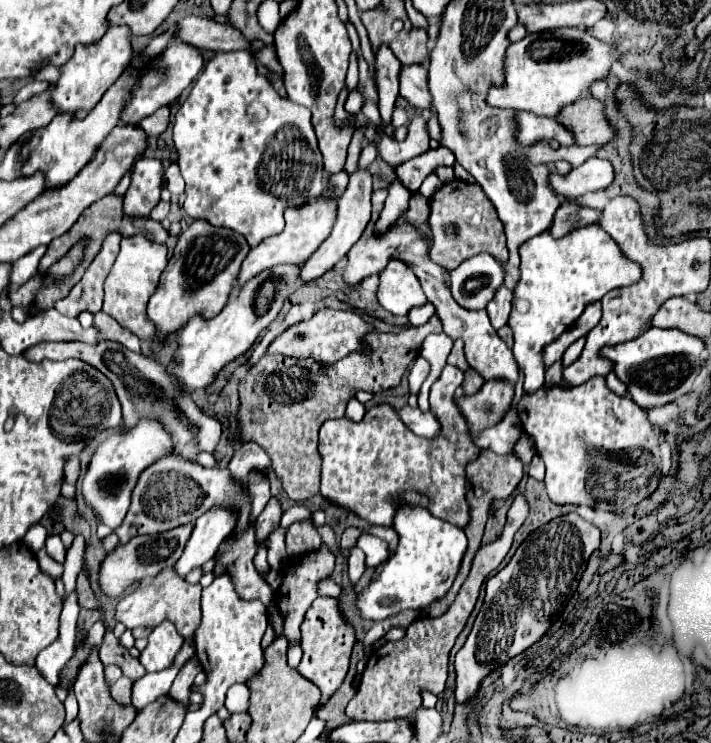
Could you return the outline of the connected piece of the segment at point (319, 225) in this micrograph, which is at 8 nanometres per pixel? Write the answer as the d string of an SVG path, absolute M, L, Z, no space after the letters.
M318 197L314 199L312 203L306 203L304 207L300 209L288 209L284 211L284 219L286 219L286 227L282 233L274 235L274 237L268 237L264 239L264 243L260 243L260 247L254 247L248 257L244 259L242 267L240 267L240 273L238 273L238 279L234 283L234 289L232 293L236 293L238 289L242 289L242 285L246 281L250 281L252 277L260 275L262 271L268 271L276 265L302 265L320 245L322 241L330 235L332 231L332 223L336 219L336 203L338 201L326 201L324 197Z

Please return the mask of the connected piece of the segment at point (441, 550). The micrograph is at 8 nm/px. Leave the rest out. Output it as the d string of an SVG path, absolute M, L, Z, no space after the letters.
M402 507L394 519L398 547L394 557L382 567L376 579L370 579L356 593L356 609L362 619L382 621L404 609L422 609L440 599L452 587L462 555L466 551L466 535L462 529L428 515L421 507Z

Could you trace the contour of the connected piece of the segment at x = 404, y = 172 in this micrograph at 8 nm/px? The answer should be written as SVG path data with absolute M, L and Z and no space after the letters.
M438 147L438 149L430 149L424 155L418 155L410 161L404 161L400 165L394 167L396 177L400 179L400 183L412 193L416 195L422 181L436 169L436 167L454 167L456 159L452 155L452 151L448 151L446 147Z

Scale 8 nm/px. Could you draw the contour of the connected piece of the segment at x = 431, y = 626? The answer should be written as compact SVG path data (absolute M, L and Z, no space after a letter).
M518 495L508 511L508 521L506 521L502 533L498 535L498 539L492 543L480 545L480 549L476 551L470 573L468 573L464 585L460 587L460 593L456 595L454 603L448 607L448 611L442 617L422 617L422 619L412 621L406 627L406 635L400 641L386 641L382 647L374 649L374 653L370 655L366 669L362 673L360 687L356 689L356 695L352 697L352 701L346 707L346 715L350 719L354 719L354 721L388 721L388 719L408 717L422 705L422 701L420 701L422 689L426 689L434 695L444 691L450 649L452 649L456 637L460 635L460 631L464 629L468 615L474 609L474 603L478 599L484 579L490 575L490 571L494 571L502 563L502 559L506 557L506 553L512 545L514 533L520 529L520 525L524 523L526 517L528 517L528 503L524 503L524 495Z

